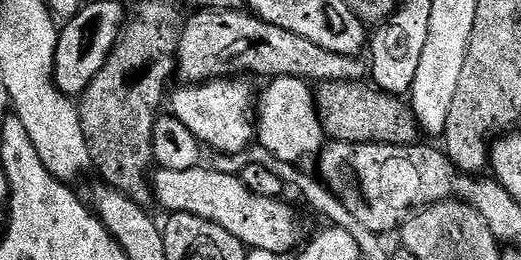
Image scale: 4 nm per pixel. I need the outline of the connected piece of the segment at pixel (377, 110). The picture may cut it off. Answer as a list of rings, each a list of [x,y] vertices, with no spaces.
[[[325,82],[318,87],[315,108],[319,111],[319,122],[328,139],[353,144],[393,144],[413,146],[420,141],[419,121],[410,105],[402,97],[387,94],[384,90],[357,82]]]

